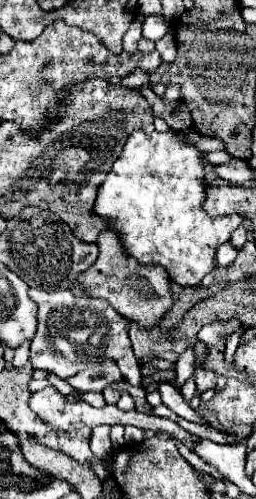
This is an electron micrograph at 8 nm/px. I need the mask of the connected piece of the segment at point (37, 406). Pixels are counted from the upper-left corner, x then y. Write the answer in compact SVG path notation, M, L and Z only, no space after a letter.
M54 386L50 388L44 388L40 392L34 392L32 398L30 398L30 408L44 420L48 422L52 428L58 428L58 430L76 430L76 428L82 428L82 426L88 426L88 428L96 428L96 426L112 426L112 424L132 424L132 426L138 426L138 428L150 428L150 430L166 430L170 434L174 434L178 440L182 440L190 450L194 450L192 442L194 442L194 436L186 430L182 430L176 422L168 420L168 418L158 418L158 416L150 416L150 414L142 414L138 410L120 410L116 404L106 404L102 408L94 408L90 406L88 402L84 400L72 400L68 402L64 394L60 394Z

